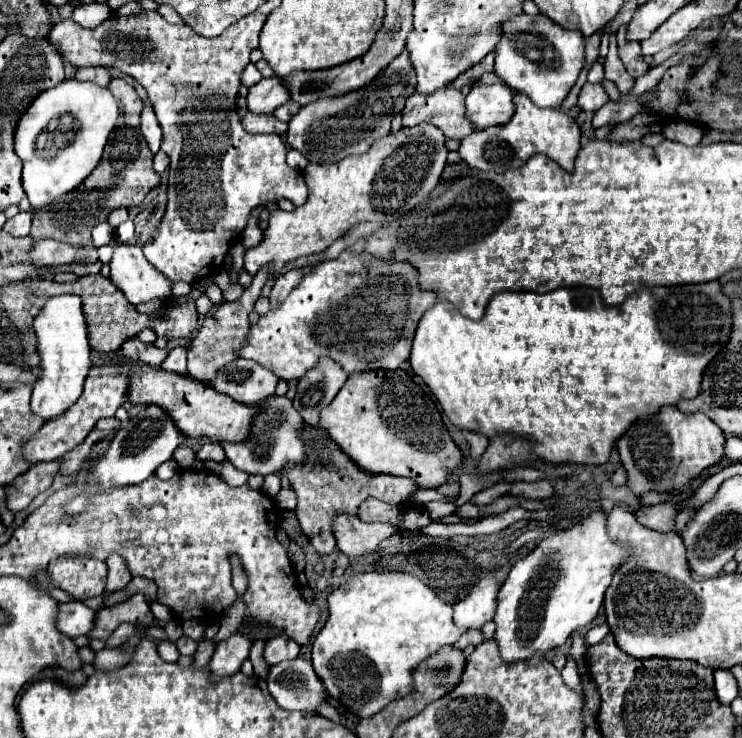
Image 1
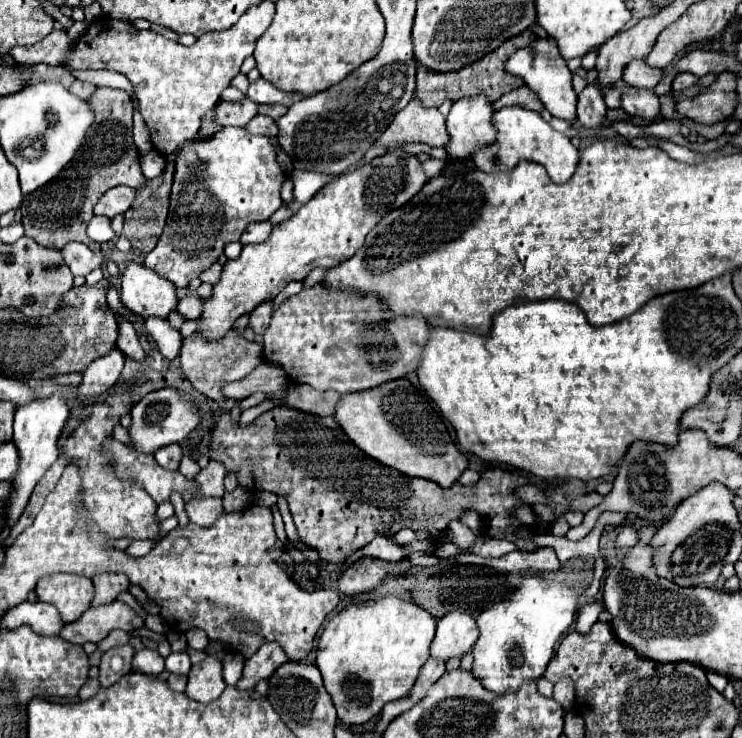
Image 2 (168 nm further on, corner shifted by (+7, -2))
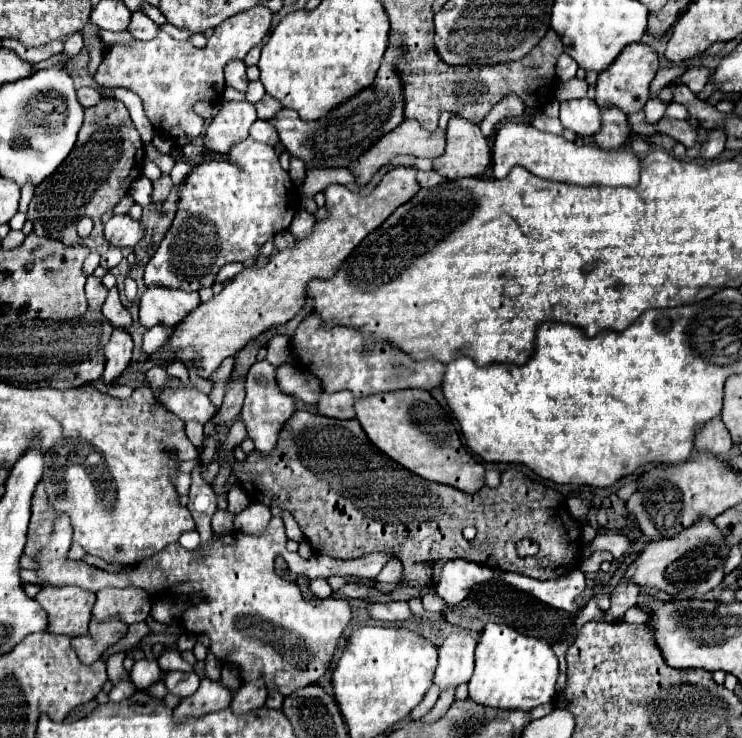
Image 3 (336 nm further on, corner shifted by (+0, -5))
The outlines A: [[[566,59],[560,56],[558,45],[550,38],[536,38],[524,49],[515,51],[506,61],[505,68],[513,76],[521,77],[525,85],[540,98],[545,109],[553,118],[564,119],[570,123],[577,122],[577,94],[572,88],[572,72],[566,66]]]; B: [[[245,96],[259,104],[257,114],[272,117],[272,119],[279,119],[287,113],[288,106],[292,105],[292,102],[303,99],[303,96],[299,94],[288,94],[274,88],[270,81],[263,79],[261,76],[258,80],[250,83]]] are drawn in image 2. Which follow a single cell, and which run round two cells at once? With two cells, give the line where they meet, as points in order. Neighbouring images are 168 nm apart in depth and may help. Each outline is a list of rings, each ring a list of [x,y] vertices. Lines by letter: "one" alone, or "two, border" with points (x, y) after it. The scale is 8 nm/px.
A: one
B: two, border (259, 104), (278, 102), (287, 106)

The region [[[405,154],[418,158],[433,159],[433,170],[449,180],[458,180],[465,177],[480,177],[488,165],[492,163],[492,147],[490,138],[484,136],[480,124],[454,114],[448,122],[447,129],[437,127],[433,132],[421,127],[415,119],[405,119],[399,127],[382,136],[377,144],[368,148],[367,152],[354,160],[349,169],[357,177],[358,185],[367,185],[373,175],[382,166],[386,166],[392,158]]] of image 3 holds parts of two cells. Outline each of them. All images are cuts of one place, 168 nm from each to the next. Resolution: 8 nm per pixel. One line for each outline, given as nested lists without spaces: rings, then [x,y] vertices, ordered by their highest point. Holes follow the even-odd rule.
[[[454,114],[446,129],[446,148],[442,156],[433,159],[433,170],[449,180],[465,177],[480,177],[488,165],[492,163],[492,147],[490,138],[484,136],[480,124]]]
[[[405,119],[403,123],[399,124],[399,127],[388,132],[386,136],[382,136],[377,144],[373,147],[368,148],[367,152],[359,156],[357,160],[354,160],[349,169],[353,171],[355,177],[357,177],[358,185],[367,185],[372,180],[373,175],[382,166],[386,166],[392,158],[405,154],[412,155],[418,158],[429,158],[435,159],[438,156],[442,156],[446,148],[446,129],[437,127],[433,132],[426,130],[421,127],[421,123],[415,119]]]

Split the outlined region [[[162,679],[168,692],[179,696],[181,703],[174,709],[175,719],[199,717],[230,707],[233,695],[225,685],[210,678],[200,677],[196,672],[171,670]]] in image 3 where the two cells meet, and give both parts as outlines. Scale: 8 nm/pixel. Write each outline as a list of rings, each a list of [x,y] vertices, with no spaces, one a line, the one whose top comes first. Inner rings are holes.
[[[171,670],[167,672],[162,679],[168,688],[168,692],[182,698],[191,697],[199,688],[200,677],[196,672],[182,672]]]
[[[205,677],[200,680],[197,691],[191,694],[191,697],[182,698],[179,706],[176,706],[174,709],[175,719],[199,717],[218,712],[230,707],[232,698],[232,693],[225,685]]]

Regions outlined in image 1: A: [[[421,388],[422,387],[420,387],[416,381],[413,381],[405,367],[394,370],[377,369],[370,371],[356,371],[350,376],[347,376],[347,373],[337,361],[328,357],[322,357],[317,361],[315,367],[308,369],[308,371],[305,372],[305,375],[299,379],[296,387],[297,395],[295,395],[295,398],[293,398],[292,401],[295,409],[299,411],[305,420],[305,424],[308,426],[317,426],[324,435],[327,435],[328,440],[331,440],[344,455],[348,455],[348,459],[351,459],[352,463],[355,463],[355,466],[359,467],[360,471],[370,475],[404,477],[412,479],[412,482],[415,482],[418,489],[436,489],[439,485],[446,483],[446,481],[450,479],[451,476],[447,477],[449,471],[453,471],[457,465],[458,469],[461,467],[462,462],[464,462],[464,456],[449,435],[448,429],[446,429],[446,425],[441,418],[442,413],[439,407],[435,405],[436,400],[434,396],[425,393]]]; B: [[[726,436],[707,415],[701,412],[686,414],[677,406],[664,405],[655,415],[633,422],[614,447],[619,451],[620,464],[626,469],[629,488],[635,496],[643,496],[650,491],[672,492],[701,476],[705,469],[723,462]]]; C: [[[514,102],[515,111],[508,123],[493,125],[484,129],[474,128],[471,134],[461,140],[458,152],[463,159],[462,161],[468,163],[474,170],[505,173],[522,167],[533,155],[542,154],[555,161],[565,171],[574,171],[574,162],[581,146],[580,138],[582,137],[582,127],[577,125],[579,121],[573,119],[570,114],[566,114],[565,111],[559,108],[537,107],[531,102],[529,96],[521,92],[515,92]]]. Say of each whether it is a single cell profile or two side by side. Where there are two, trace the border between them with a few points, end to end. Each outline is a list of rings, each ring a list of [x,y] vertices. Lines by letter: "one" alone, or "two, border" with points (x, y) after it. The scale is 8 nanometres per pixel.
A: two, border (348, 376), (330, 403), (319, 413), (317, 425)
B: one
C: one

